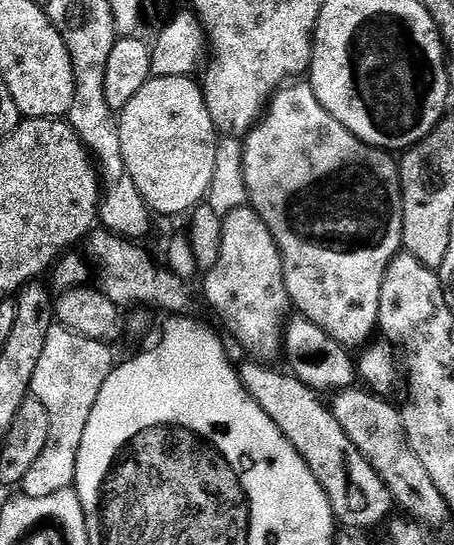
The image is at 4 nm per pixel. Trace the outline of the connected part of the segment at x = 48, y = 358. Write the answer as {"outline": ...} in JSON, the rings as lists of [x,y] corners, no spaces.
{"outline":[[[53,324],[45,336],[45,348],[41,360],[37,360],[37,372],[33,372],[31,394],[45,404],[49,412],[49,440],[41,456],[25,472],[21,483],[22,493],[36,498],[53,496],[53,492],[70,490],[75,484],[77,472],[77,452],[81,452],[81,440],[85,428],[89,425],[89,416],[105,380],[109,380],[111,371],[117,365],[117,357],[110,345],[97,340],[89,340],[77,332]]]}

